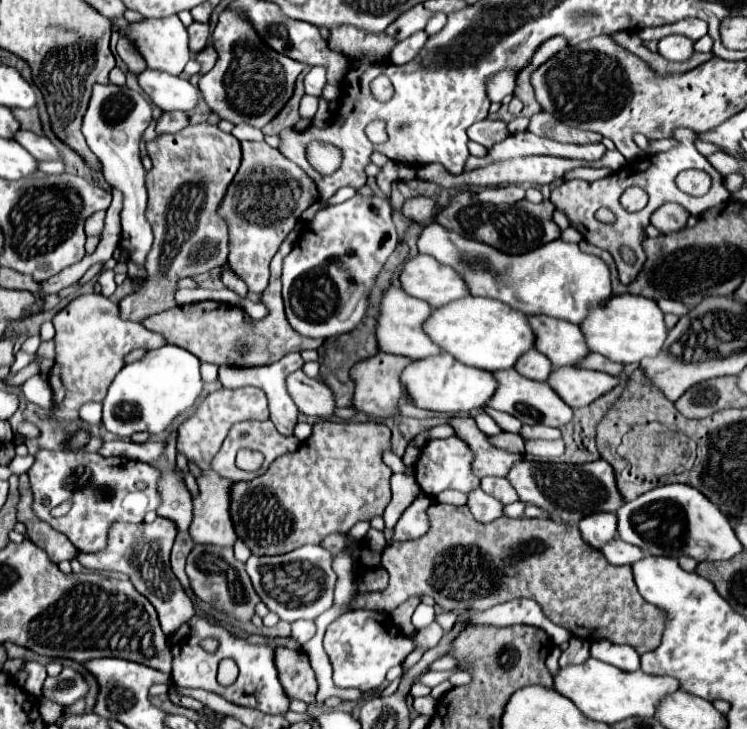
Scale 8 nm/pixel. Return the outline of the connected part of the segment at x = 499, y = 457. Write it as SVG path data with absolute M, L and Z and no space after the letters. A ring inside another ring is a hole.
M452 417L448 425L454 427L456 437L460 437L470 451L474 453L472 461L472 473L476 477L486 477L486 475L498 475L506 477L508 471L512 469L514 463L522 461L520 453L510 453L506 449L498 449L488 441L488 435L482 433L472 417Z

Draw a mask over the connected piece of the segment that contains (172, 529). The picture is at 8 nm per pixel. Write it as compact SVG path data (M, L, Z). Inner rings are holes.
M158 517L154 523L140 523L140 525L126 525L118 523L112 529L112 537L108 539L108 547L98 553L78 553L78 561L92 571L120 571L126 573L134 587L156 607L162 631L166 635L176 633L184 621L194 617L194 605L190 597L184 593L180 581L170 569L170 549L176 537L176 525L168 519ZM152 591L152 593L148 593Z

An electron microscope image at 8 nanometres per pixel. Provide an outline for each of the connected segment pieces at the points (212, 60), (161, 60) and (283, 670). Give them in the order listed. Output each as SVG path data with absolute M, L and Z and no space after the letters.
M206 47L200 55L196 55L196 59L200 61L200 65L202 65L202 75L206 75L214 65L216 65L216 61L218 61L218 53L216 53L216 49L214 47Z
M178 15L132 23L126 35L136 43L150 69L180 75L190 61L188 31Z
M276 649L274 665L278 671L278 679L284 687L284 693L294 699L302 699L306 703L316 701L316 675L310 667L310 661L304 651L292 649Z

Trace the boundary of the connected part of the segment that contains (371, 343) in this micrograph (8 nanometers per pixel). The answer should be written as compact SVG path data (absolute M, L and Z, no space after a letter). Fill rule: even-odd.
M400 243L396 247L396 253L392 253L392 257L388 259L388 265L384 265L384 273L380 273L380 281L376 281L376 289L370 297L370 309L364 317L364 321L350 333L338 335L338 337L328 337L322 347L318 349L318 363L320 363L320 373L326 377L326 385L336 393L336 405L338 407L352 407L352 397L354 397L354 381L350 377L350 369L368 357L374 357L376 353L380 353L378 349L378 341L376 341L376 325L378 325L378 315L380 315L380 301L384 291L388 289L388 285L392 285L392 277L398 265L404 265L408 259L408 245Z

